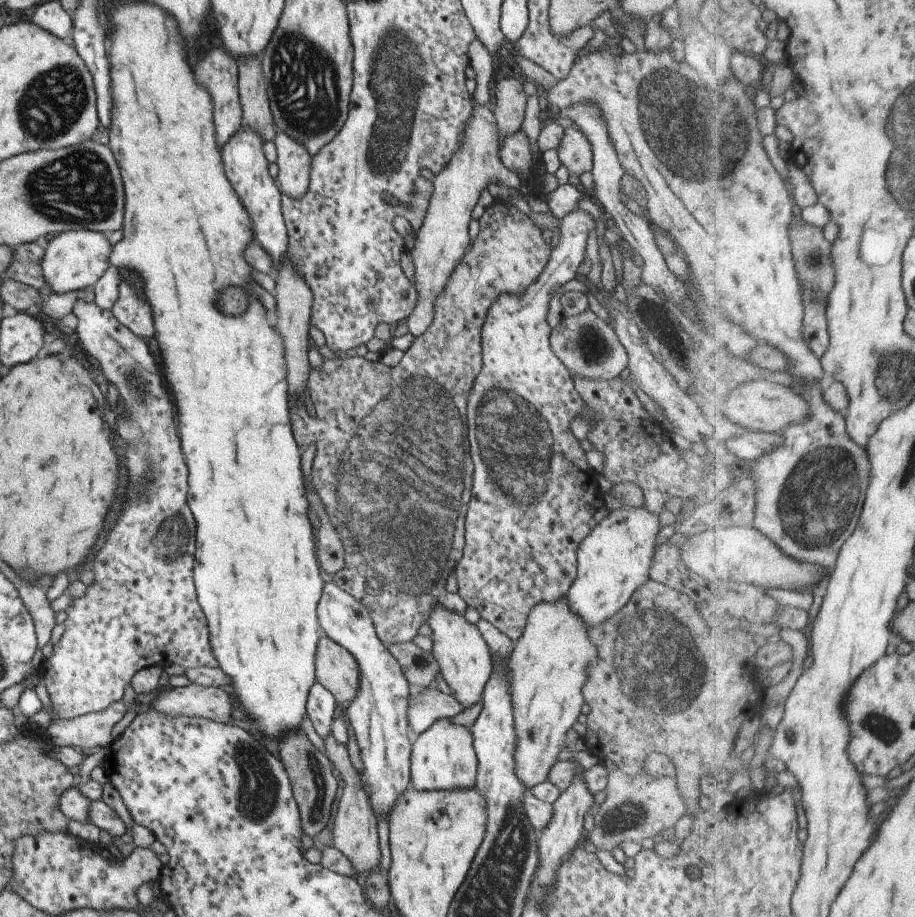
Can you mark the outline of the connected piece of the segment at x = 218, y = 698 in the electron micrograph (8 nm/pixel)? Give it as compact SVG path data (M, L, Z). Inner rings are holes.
M192 683L184 687L170 688L169 691L160 691L158 698L150 703L149 709L168 715L199 717L229 724L234 701L227 694L227 689Z

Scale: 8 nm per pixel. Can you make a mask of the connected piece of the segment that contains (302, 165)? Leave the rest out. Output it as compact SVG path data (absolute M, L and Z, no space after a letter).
M285 132L275 134L272 142L277 154L275 163L278 168L278 176L275 180L281 186L281 194L294 199L301 198L307 192L310 181L310 154L302 144L299 144L294 138L289 138Z

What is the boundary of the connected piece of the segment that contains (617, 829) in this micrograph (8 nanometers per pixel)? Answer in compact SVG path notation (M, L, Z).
M609 772L609 780L606 782L605 800L591 811L594 826L585 832L583 840L591 842L599 850L610 851L625 840L639 843L645 838L661 834L667 828L674 828L679 818L686 817L686 802L673 778L654 779L641 772L638 775Z

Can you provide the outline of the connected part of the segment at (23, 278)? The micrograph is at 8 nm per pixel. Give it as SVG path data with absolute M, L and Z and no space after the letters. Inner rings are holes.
M21 243L13 250L11 264L3 277L36 289L41 288L46 283L40 265L44 250L34 243Z

